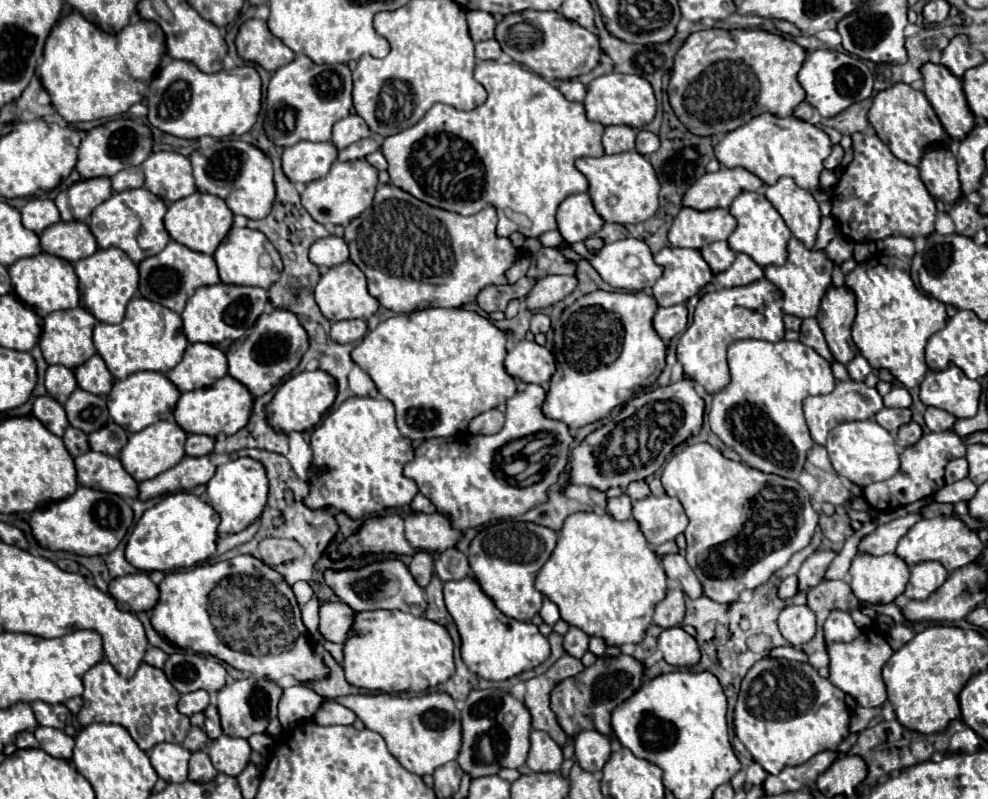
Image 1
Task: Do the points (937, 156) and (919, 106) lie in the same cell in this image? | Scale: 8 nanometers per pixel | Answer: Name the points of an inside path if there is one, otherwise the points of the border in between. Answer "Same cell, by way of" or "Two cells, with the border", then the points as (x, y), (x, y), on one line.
Two cells, with the border (918, 166), (921, 164), (921, 159), (923, 158), (923, 155), (925, 155), (925, 153), (930, 149), (930, 146), (944, 145), (951, 147)

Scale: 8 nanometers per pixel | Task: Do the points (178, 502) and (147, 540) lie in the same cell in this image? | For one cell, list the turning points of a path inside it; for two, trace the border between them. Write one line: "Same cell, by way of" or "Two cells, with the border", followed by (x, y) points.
Same cell, by way of (162, 529), (165, 543), (154, 548)

